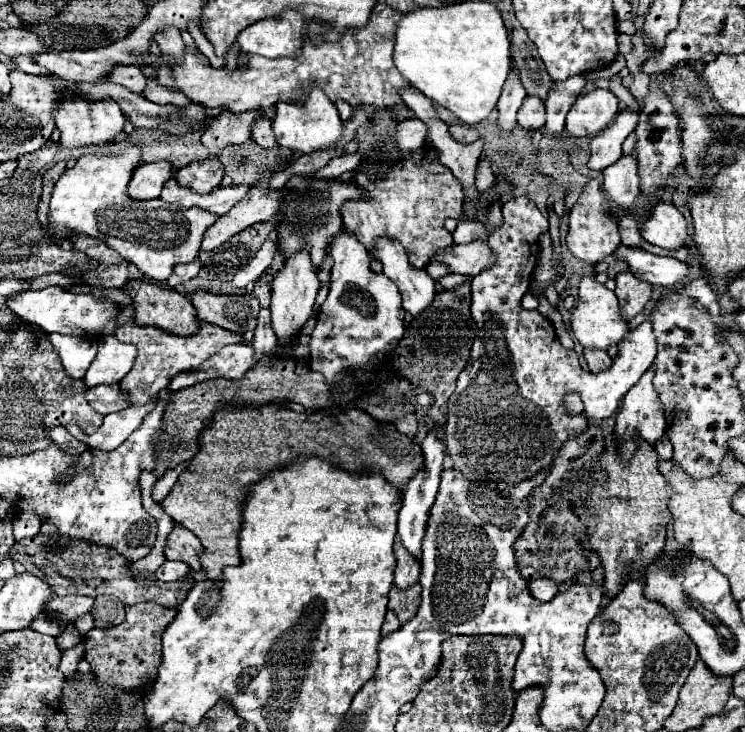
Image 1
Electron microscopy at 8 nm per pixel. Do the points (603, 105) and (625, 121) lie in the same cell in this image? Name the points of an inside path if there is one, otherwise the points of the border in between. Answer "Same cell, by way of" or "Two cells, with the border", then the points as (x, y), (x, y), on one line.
Two cells, with the border (591, 139), (594, 136), (600, 134), (600, 132), (607, 130), (612, 125), (612, 122), (615, 122), (616, 116), (619, 114), (619, 111)

